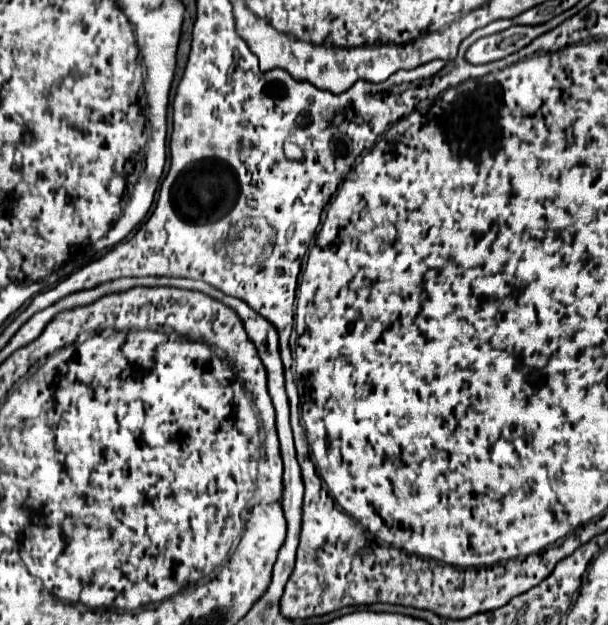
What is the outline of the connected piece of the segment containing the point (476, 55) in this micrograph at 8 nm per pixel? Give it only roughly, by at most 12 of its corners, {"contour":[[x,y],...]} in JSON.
{"contour":[[559,20],[511,26],[471,44],[471,64],[505,58],[549,32]]}

